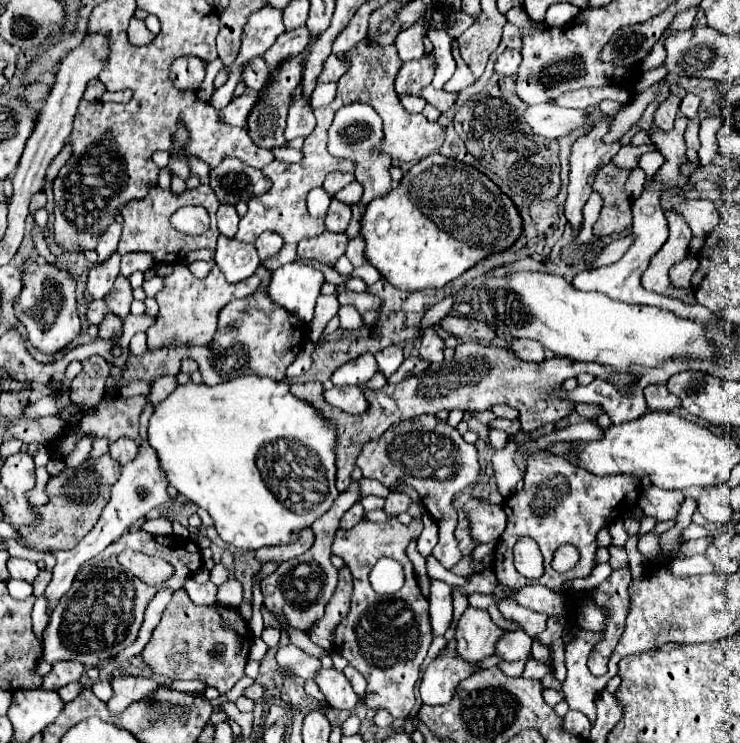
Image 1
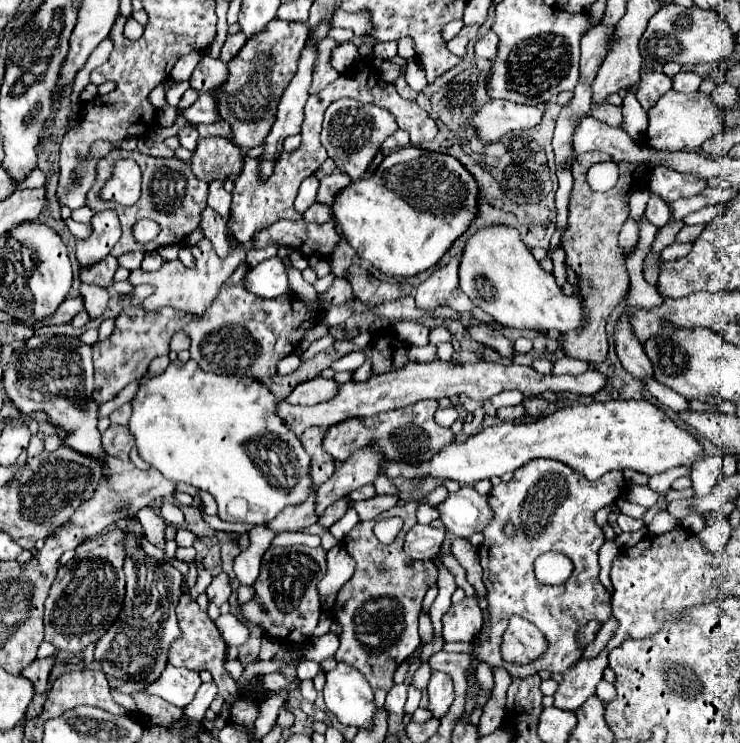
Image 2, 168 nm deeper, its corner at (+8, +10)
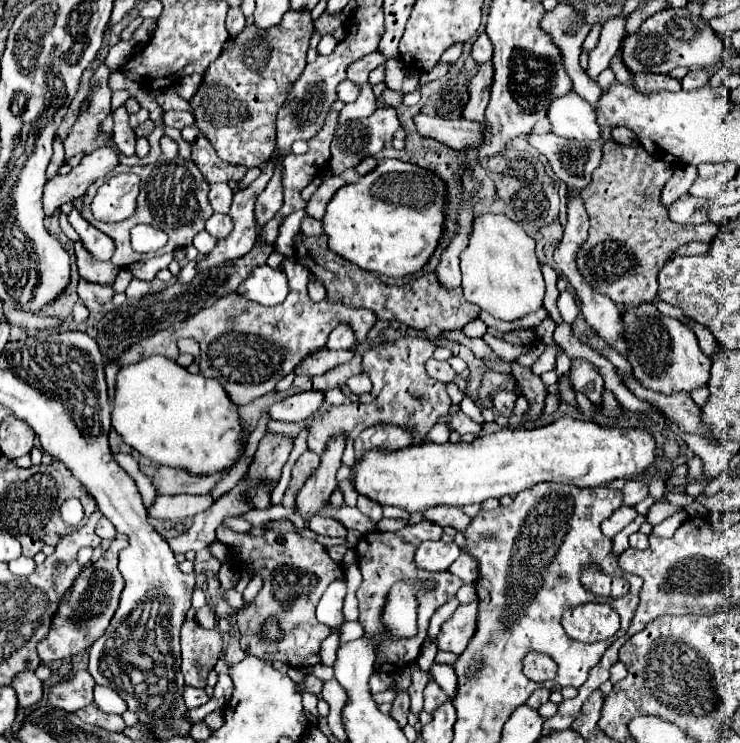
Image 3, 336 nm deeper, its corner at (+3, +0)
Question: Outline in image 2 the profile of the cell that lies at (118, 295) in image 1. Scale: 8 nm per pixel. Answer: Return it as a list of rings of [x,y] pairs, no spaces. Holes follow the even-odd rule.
[[[109,255],[99,265],[93,265],[89,269],[81,269],[81,281],[83,283],[95,283],[95,285],[101,285],[101,287],[111,287],[117,267],[119,267],[117,259],[113,255]]]

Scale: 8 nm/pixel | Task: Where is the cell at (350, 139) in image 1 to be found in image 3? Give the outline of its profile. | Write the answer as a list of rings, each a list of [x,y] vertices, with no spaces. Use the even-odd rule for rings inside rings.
[[[380,107],[366,119],[354,119],[354,121],[348,121],[348,123],[340,125],[336,129],[334,141],[332,141],[332,159],[330,159],[332,173],[338,175],[344,169],[356,167],[364,157],[370,157],[370,155],[378,153],[388,141],[392,141],[396,129],[400,129],[400,121],[396,117],[394,107]]]

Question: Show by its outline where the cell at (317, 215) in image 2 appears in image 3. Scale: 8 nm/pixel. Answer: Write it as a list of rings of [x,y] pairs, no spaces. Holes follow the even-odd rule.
[[[304,217],[302,219],[302,227],[300,227],[300,233],[302,235],[308,235],[308,237],[316,237],[316,235],[322,235],[322,223],[318,219],[312,219],[312,217]]]

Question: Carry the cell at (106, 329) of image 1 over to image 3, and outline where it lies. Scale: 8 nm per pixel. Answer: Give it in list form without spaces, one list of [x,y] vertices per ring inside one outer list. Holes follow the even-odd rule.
[[[84,279],[78,281],[78,297],[82,299],[82,303],[98,313],[104,309],[106,303],[112,301],[112,295],[114,295],[114,289],[110,285],[100,285],[100,283],[88,283]]]

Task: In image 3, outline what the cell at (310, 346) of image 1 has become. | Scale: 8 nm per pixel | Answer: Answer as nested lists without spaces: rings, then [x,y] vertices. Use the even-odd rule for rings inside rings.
[[[338,325],[328,337],[328,349],[354,349],[354,347],[356,335],[348,325]]]

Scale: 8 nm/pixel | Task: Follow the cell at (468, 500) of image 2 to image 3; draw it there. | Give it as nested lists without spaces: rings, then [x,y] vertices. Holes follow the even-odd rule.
[[[436,507],[436,509],[428,509],[424,513],[424,519],[430,521],[430,523],[438,523],[440,527],[454,527],[458,533],[462,533],[468,523],[470,523],[470,517],[460,509],[460,507]]]

